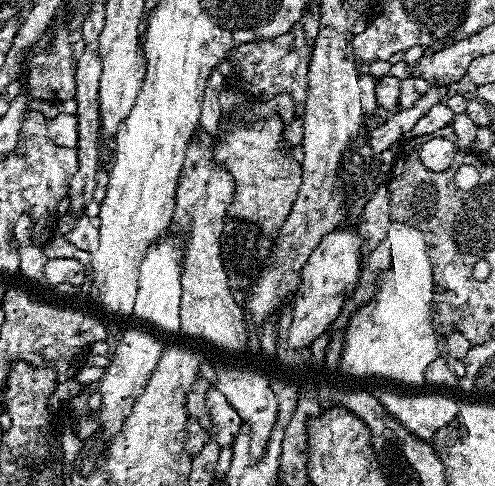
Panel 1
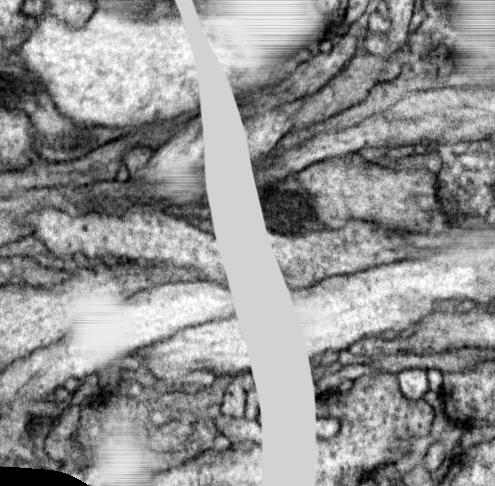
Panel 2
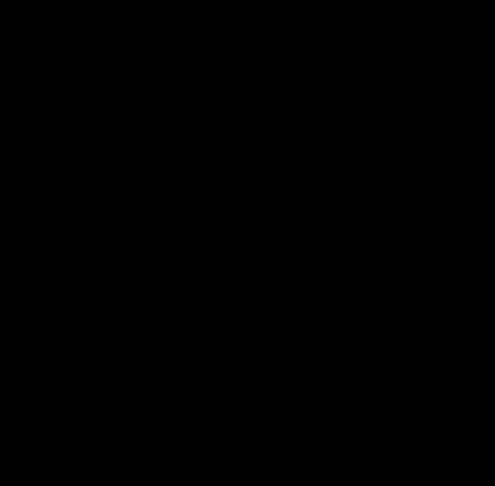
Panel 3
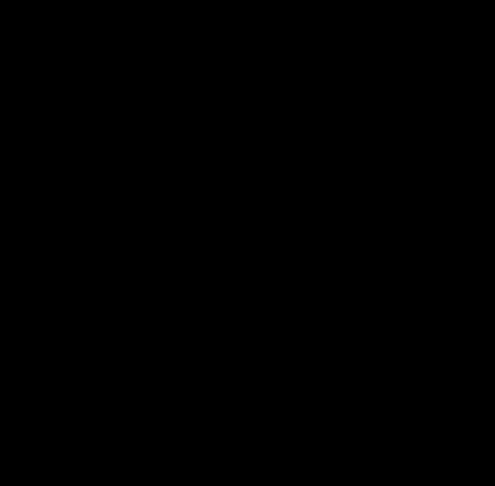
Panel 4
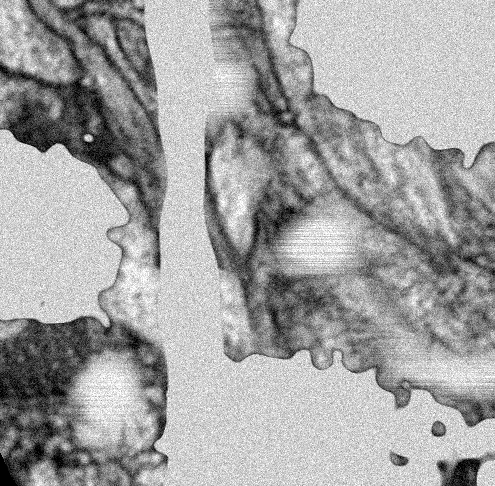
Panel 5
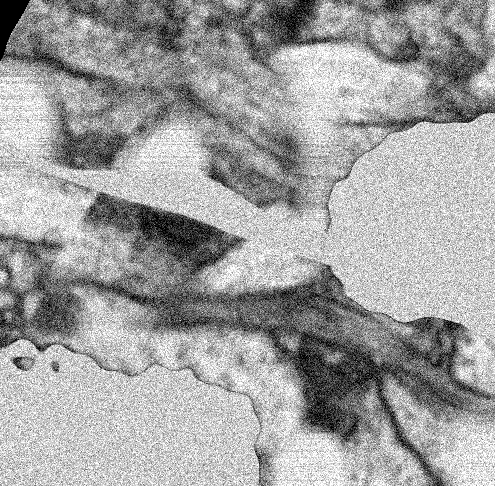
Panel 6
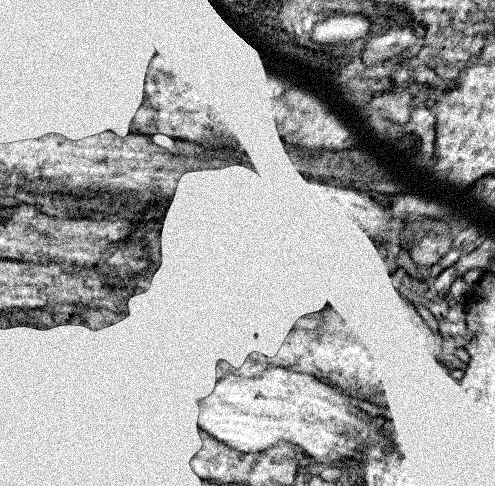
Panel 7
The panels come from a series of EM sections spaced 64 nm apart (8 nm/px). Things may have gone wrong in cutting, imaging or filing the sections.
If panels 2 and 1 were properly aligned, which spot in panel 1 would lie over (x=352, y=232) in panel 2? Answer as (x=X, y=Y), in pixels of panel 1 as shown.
(x=219, y=184)

